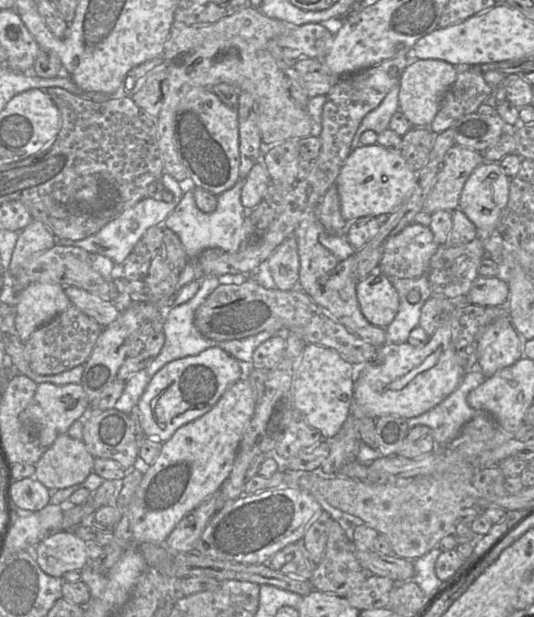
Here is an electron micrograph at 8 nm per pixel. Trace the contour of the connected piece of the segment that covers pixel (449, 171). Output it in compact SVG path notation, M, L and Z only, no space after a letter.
M460 145L448 149L435 182L423 206L432 215L439 210L454 211L465 182L475 168L484 163L481 152Z

